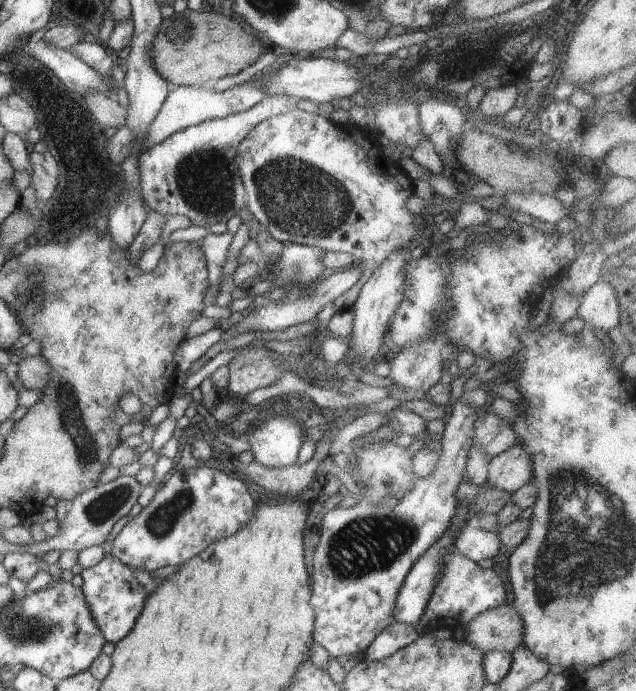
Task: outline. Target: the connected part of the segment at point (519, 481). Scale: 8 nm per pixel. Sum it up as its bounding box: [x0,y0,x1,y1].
[489,441,533,493]

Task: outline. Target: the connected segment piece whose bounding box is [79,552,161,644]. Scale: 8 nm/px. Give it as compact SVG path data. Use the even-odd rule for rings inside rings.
M113 553L105 554L104 558L84 569L80 576L83 578L82 592L90 609L94 622L105 638L105 642L116 644L133 628L142 614L147 596L159 586L161 579L154 577L148 569L134 568L124 564Z

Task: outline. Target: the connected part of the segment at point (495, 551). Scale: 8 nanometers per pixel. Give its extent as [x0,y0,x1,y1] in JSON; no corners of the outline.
[453,522,504,560]

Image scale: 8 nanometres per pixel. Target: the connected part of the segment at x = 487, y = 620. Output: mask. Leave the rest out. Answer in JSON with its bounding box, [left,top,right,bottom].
[462,603,524,653]

